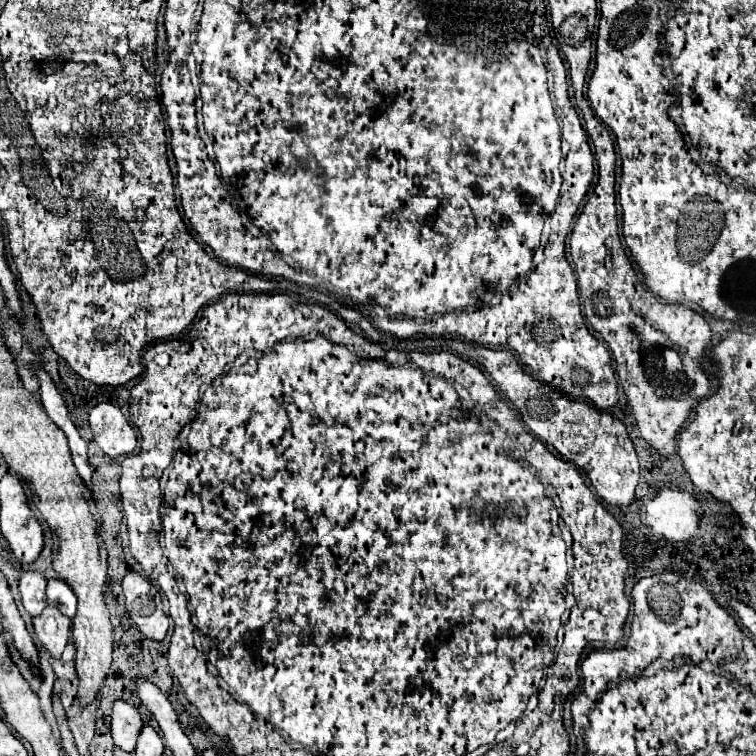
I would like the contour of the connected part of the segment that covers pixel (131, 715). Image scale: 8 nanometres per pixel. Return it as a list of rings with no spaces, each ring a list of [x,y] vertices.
[[[117,700],[111,714],[111,734],[113,734],[115,746],[127,752],[133,752],[141,728],[143,728],[143,720],[137,708],[125,700]]]

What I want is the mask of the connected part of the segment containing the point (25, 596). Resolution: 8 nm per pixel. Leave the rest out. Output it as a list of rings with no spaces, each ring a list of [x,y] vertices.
[[[25,572],[19,580],[19,592],[25,610],[31,616],[39,616],[43,608],[47,606],[47,594],[45,594],[47,578],[39,572]]]

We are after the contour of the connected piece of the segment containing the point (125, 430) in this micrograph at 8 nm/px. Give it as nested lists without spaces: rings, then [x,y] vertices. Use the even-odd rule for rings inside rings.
[[[97,404],[89,412],[89,422],[93,430],[93,440],[99,444],[99,448],[111,456],[129,456],[137,446],[137,434],[125,420],[123,412],[113,404]]]

